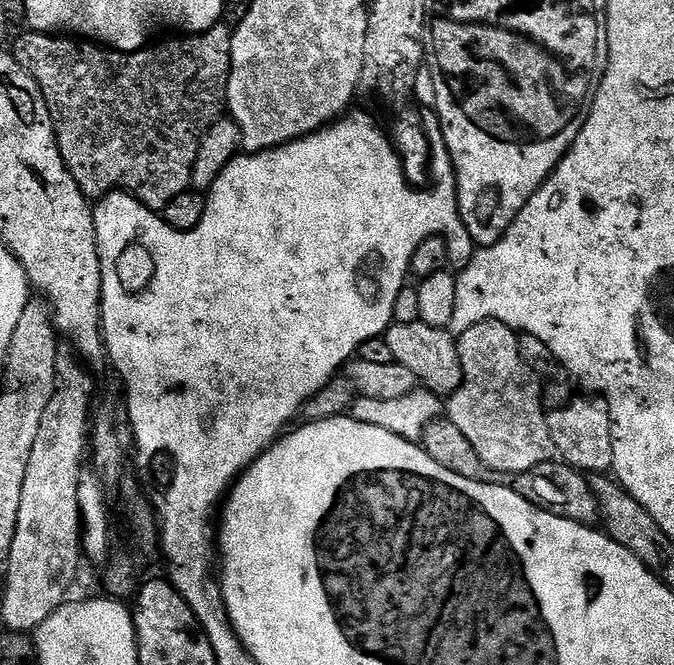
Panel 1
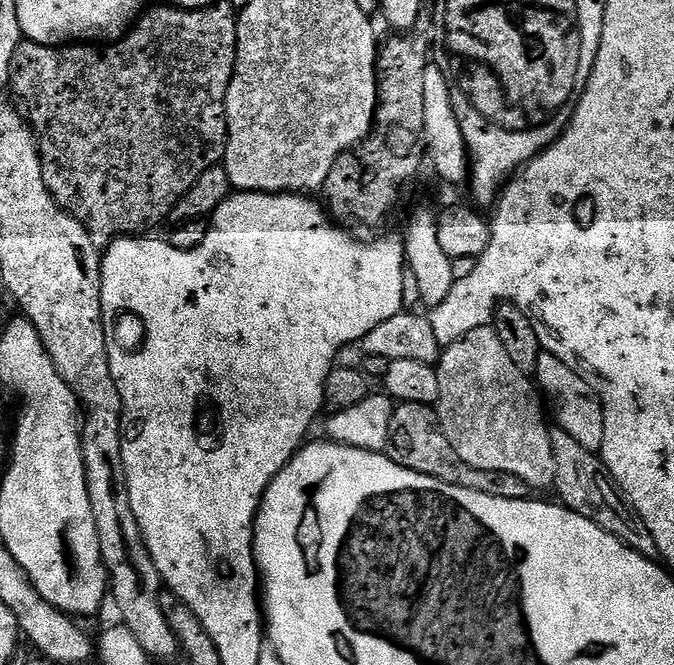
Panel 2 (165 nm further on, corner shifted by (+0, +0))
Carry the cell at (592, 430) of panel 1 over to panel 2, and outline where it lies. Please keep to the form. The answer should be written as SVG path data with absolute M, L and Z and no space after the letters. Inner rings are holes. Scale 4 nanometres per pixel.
M546 351L540 353L534 380L542 389L550 405L551 415L553 412L557 422L560 423L557 424L559 431L570 434L570 438L574 438L578 446L586 446L586 450L599 453L604 441L604 406L599 395L594 391L593 385L580 373L566 366L562 358ZM550 403L552 403L552 408Z

